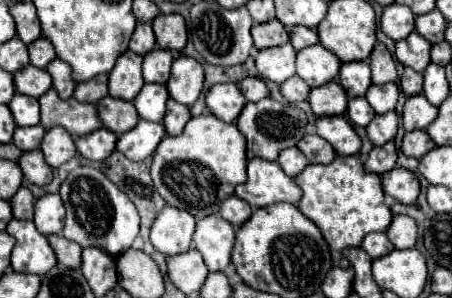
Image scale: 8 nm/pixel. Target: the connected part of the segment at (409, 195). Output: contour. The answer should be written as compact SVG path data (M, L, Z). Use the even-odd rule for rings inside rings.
M392 168L388 174L382 174L382 188L400 204L414 204L420 194L416 174L404 168Z

